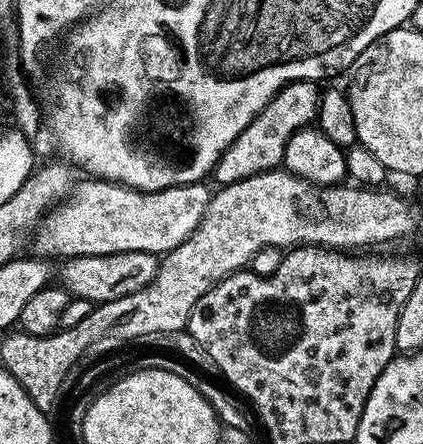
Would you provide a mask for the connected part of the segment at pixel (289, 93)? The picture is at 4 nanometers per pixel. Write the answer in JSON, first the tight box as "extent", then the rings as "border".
{"extent":[212,81,319,184],"border":[[[302,81],[288,83],[274,95],[261,114],[256,115],[252,121],[231,141],[231,145],[221,153],[221,160],[213,168],[212,178],[218,179],[218,184],[243,181],[247,177],[255,177],[260,171],[272,171],[280,168],[285,162],[287,143],[296,131],[302,127],[310,126],[319,115],[319,91],[312,82]]]}

